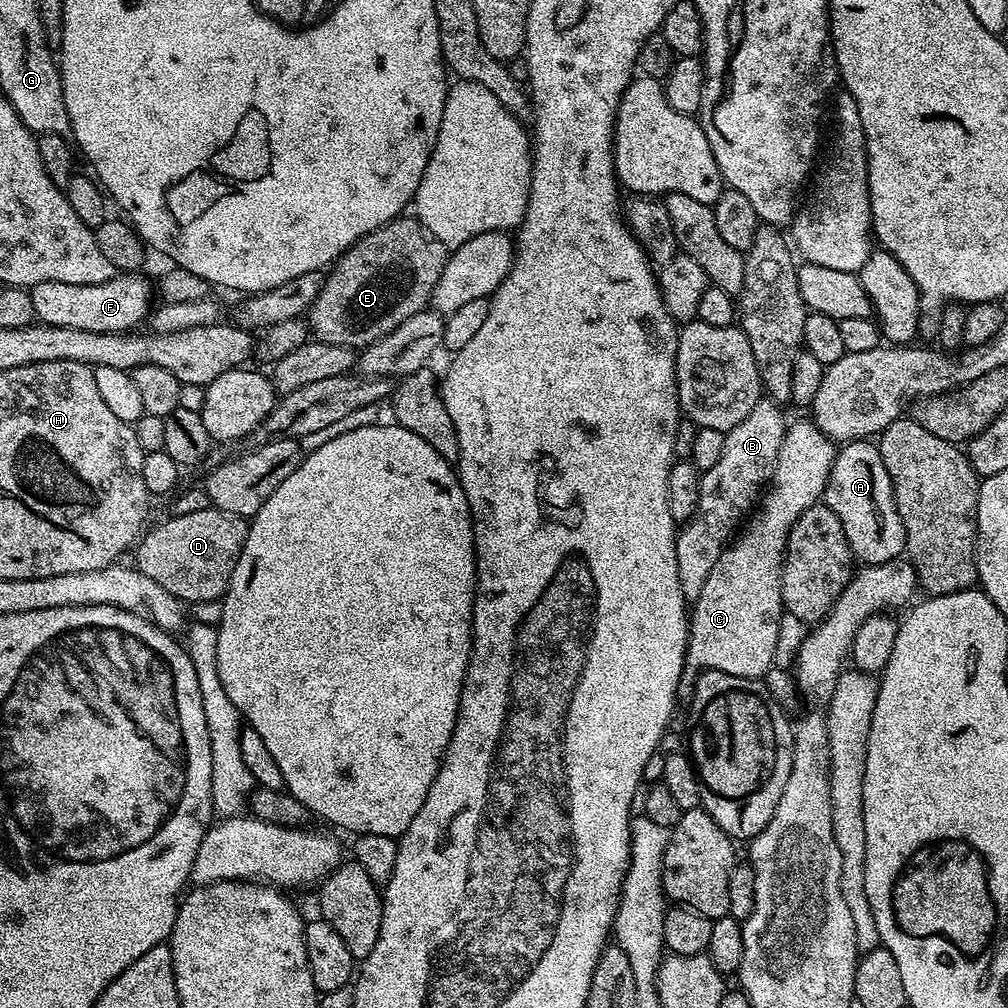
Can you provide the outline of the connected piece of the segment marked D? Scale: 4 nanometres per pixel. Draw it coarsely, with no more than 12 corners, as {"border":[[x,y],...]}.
{"border":[[211,506],[139,537],[135,568],[185,605],[219,601],[249,521]]}

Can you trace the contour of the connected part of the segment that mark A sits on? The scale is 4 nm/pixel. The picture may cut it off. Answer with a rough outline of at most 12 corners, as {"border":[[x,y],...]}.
{"border":[[875,443],[837,451],[822,500],[857,561],[905,555]]}

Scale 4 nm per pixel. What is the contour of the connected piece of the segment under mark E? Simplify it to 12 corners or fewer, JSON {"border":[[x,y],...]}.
{"border":[[404,214],[354,242],[308,308],[363,350],[425,311],[449,249]]}

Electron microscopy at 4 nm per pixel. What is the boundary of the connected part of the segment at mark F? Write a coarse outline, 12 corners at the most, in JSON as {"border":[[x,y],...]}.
{"border":[[117,274],[94,286],[38,282],[39,323],[127,332],[149,319],[154,284]]}

